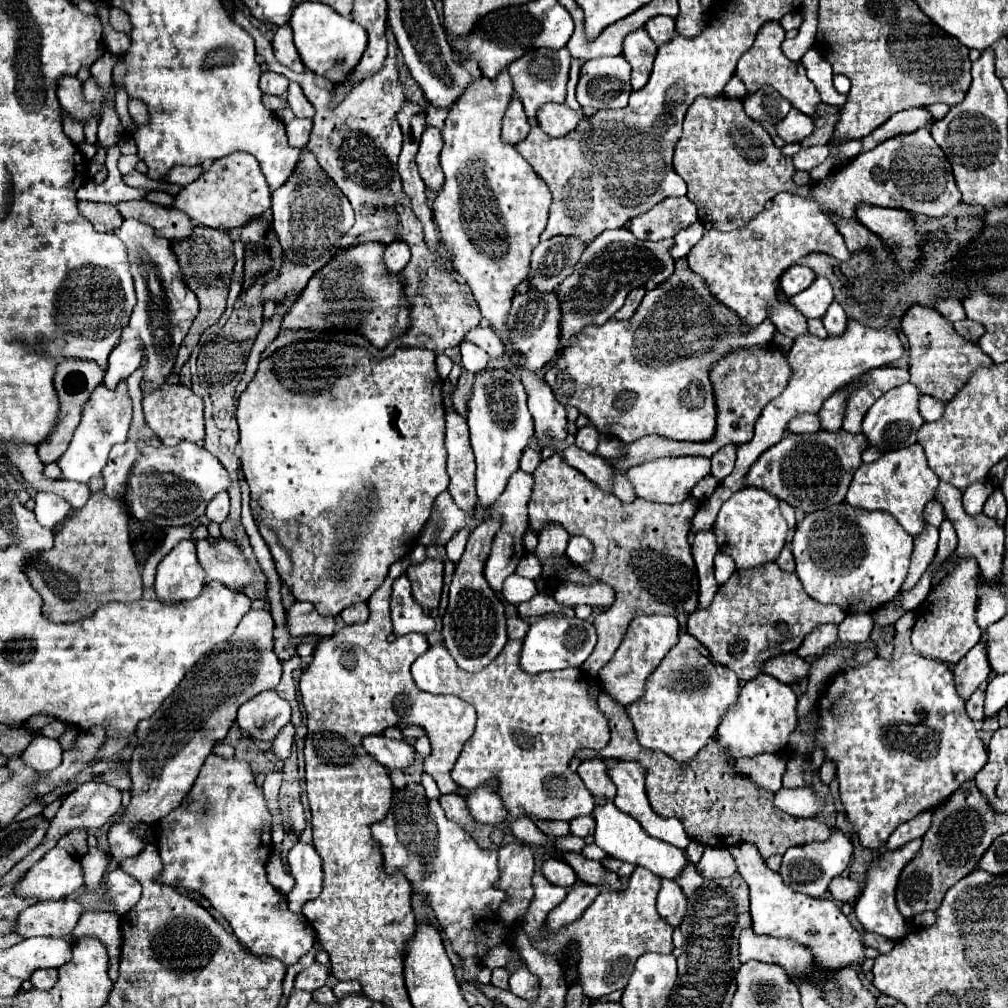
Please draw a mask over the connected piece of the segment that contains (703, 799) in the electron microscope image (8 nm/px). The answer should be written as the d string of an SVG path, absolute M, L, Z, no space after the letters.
M600 691L598 706L609 716L611 742L603 750L579 750L579 760L609 758L609 760L633 760L639 762L647 776L647 798L651 808L661 816L675 816L683 822L685 832L703 846L729 848L739 842L753 842L763 858L783 854L791 846L809 842L821 842L831 836L831 830L817 818L793 818L773 808L773 794L759 790L751 780L737 776L727 762L725 752L717 740L711 740L691 762L675 762L667 754L655 750L643 750L639 746L633 722L627 718L627 710L621 708L609 694Z

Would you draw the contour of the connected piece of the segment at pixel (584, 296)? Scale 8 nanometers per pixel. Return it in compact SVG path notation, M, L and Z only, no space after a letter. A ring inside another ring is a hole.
M627 228L605 230L593 244L589 244L579 262L573 266L571 276L567 276L557 286L557 298L561 304L561 340L559 350L573 344L573 338L589 324L605 324L615 316L617 308L625 304L631 290L643 286L647 290L663 284L675 270L675 260L671 258L673 238L661 242L639 240Z

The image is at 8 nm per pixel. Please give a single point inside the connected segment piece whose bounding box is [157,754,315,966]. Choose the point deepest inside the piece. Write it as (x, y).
(217, 843)

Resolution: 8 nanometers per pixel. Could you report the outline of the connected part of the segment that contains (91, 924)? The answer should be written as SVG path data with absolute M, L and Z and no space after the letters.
M87 910L83 912L75 930L71 932L71 938L81 938L81 936L93 936L105 944L109 954L108 974L115 983L119 976L121 955L121 917L117 914L105 914L105 912L99 914L97 910Z

